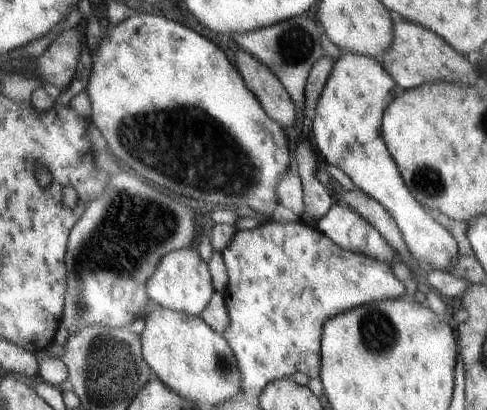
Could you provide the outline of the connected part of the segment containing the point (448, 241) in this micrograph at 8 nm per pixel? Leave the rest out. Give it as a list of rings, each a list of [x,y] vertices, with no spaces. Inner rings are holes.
[[[343,52],[334,61],[329,81],[316,102],[312,143],[329,165],[340,168],[357,188],[372,196],[390,212],[415,263],[428,262],[438,270],[450,272],[458,256],[454,236],[438,224],[410,194],[381,136],[384,110],[398,93],[396,82],[384,70],[381,62],[362,54]]]

